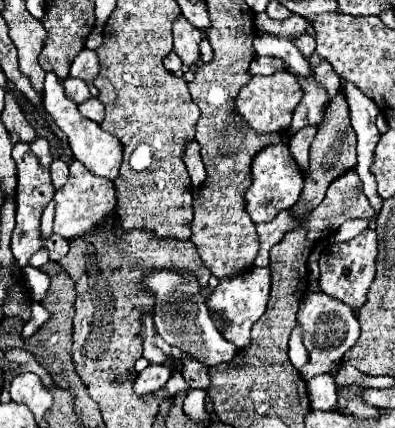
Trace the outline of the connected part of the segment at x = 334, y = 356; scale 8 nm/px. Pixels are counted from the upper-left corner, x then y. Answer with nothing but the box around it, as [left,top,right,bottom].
[298,293,358,381]

